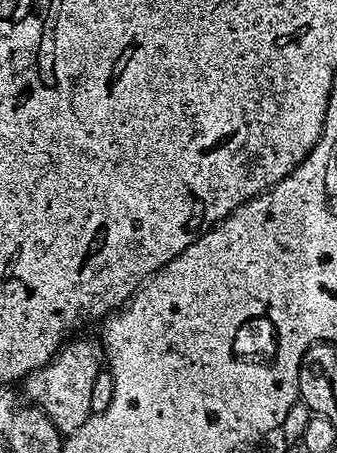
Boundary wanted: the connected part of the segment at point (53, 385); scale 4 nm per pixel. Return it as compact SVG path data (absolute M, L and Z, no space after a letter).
M82 337L68 340L59 350L54 361L33 371L21 382L24 393L22 396L44 410L50 421L64 435L77 431L81 423L85 423L93 416L89 407L93 383L97 380L97 375L101 372L101 366L105 361L102 344L98 340L90 341L89 338Z

